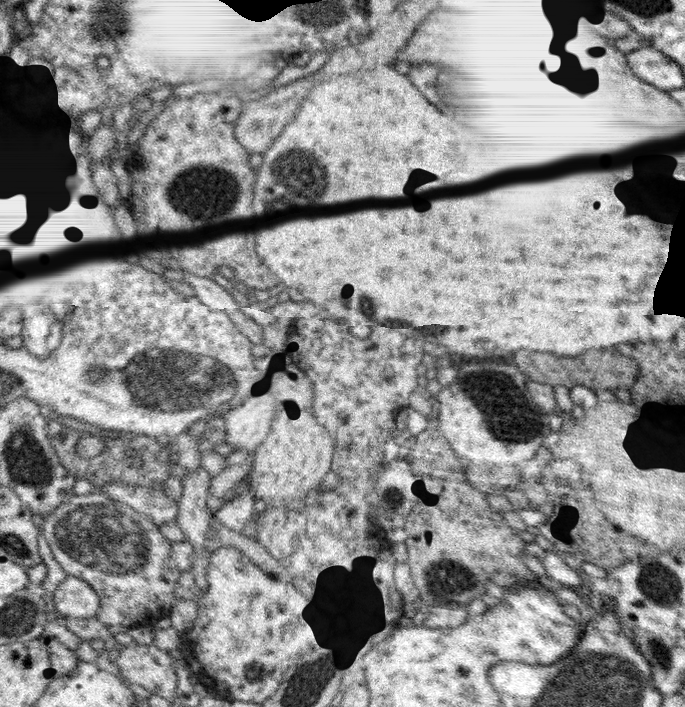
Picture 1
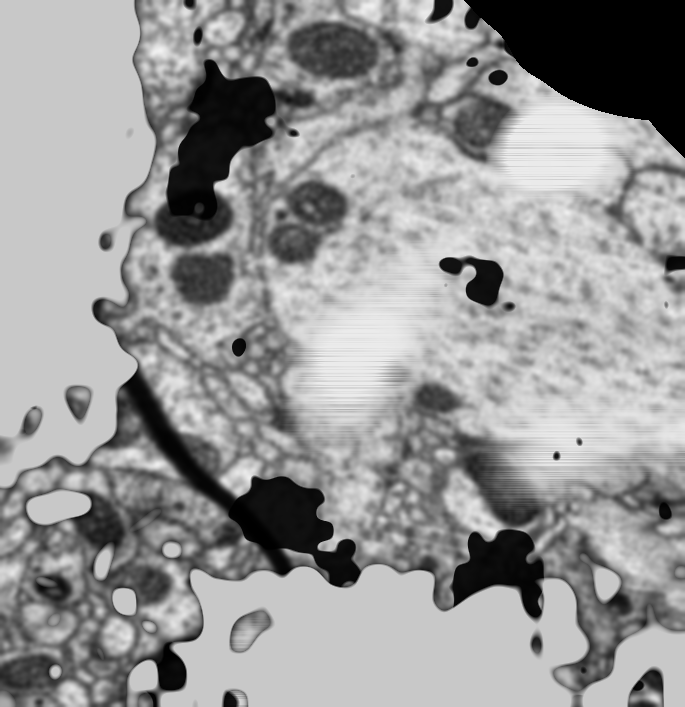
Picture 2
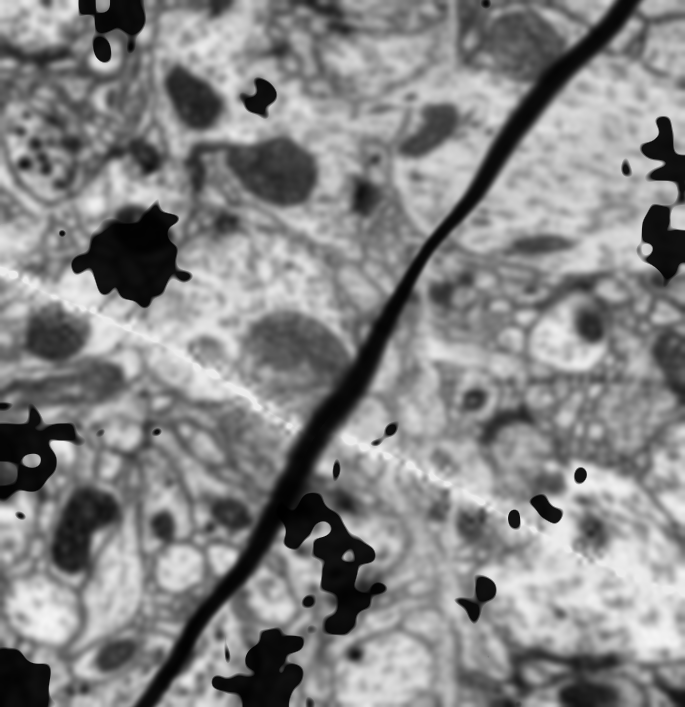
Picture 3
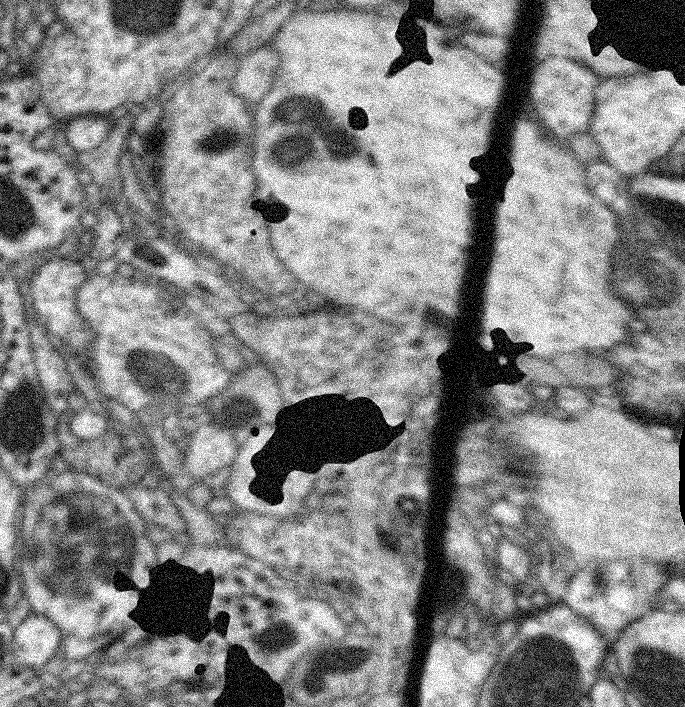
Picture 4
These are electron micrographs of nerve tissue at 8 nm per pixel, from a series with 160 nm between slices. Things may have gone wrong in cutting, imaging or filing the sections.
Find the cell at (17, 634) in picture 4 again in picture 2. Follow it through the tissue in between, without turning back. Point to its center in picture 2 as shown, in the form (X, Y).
(117, 638)

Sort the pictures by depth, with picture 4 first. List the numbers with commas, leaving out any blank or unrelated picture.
4, 1, 2, 3

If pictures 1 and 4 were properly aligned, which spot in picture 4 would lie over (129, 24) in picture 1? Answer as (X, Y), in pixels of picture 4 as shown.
(165, 0)

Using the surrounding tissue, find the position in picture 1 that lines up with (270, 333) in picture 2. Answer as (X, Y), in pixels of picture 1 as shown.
(267, 263)

